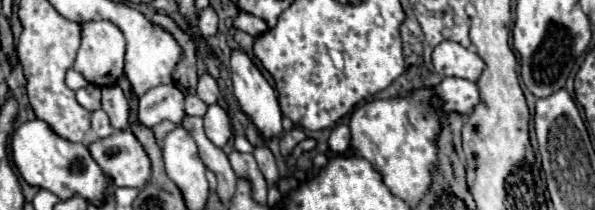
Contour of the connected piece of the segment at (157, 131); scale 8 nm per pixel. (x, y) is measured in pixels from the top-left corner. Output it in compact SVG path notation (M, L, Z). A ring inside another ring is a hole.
M164 121L164 123L160 123L160 125L154 125L152 131L154 131L154 135L156 135L156 141L162 143L162 139L164 139L172 129L176 129L176 127L178 127L178 125L172 123L172 121Z

